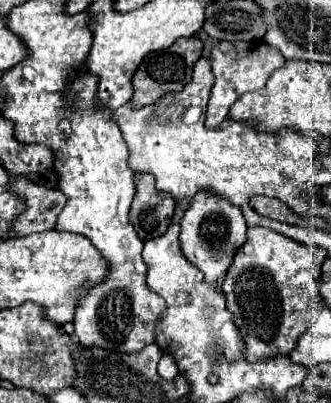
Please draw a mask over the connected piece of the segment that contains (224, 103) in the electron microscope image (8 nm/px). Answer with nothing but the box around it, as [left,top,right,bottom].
[205,41,285,129]

